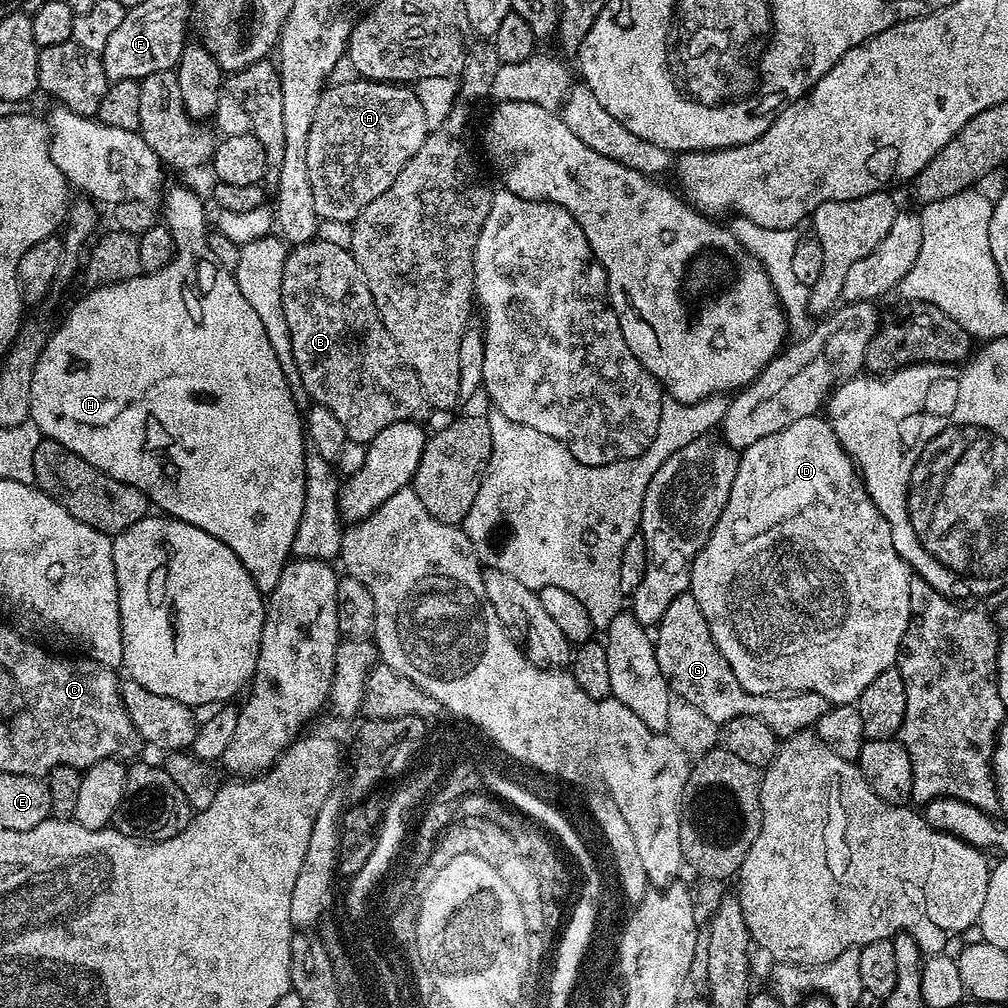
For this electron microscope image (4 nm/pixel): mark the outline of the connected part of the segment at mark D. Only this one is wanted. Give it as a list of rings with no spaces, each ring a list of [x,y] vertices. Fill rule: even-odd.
[[[823,415],[798,418],[786,430],[778,430],[774,434],[766,434],[766,438],[758,438],[750,447],[739,453],[736,461],[734,484],[730,486],[728,505],[722,510],[710,538],[702,546],[702,550],[694,558],[690,574],[690,591],[698,602],[698,610],[702,610],[702,618],[706,618],[706,626],[710,626],[710,634],[726,662],[730,662],[730,670],[734,670],[734,678],[750,694],[755,696],[774,696],[794,692],[813,692],[822,694],[829,705],[856,704],[862,690],[882,674],[882,670],[893,667],[900,655],[900,643],[908,629],[910,614],[910,578],[914,575],[909,561],[903,560],[894,550],[894,538],[890,534],[890,526],[886,518],[874,506],[870,494],[864,488],[857,465],[851,456],[844,451],[838,438],[832,432],[832,425]]]

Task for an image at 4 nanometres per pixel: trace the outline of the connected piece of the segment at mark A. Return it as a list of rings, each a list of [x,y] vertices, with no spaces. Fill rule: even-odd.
[[[354,78],[345,84],[325,87],[306,138],[306,166],[310,169],[310,190],[314,190],[317,217],[351,224],[366,206],[370,206],[370,202],[374,202],[374,198],[378,198],[378,194],[390,190],[394,178],[402,174],[402,166],[418,154],[429,131],[430,125],[415,91],[403,83]]]

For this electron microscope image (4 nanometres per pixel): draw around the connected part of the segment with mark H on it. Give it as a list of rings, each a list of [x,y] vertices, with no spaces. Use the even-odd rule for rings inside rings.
[[[169,187],[167,191],[163,193],[162,204],[165,204],[168,208],[192,208],[192,220],[188,220],[184,224],[184,228],[188,232],[177,231],[175,233],[176,250],[172,261],[166,266],[162,266],[162,270],[158,270],[157,272],[146,272],[139,276],[135,276],[134,278],[130,278],[126,282],[107,284],[101,288],[85,291],[85,296],[65,314],[64,321],[62,321],[56,329],[54,327],[51,329],[46,346],[42,350],[42,354],[34,366],[34,382],[30,382],[30,410],[32,411],[30,420],[40,428],[47,439],[58,442],[62,446],[66,446],[66,450],[74,450],[74,454],[78,454],[78,458],[86,458],[86,462],[90,462],[90,466],[94,466],[98,470],[110,474],[110,478],[118,478],[118,482],[126,482],[130,486],[142,490],[142,494],[146,494],[149,501],[151,501],[155,507],[156,504],[160,507],[157,509],[159,509],[161,513],[171,516],[173,520],[186,522],[190,526],[198,526],[198,530],[206,530],[206,534],[214,534],[214,538],[218,538],[218,542],[226,542],[226,546],[230,546],[230,550],[234,550],[234,554],[238,554],[238,562],[242,562],[242,566],[246,566],[250,578],[254,578],[254,586],[258,586],[258,590],[261,594],[267,594],[274,590],[274,586],[278,586],[278,578],[282,574],[282,570],[285,566],[288,565],[289,559],[292,556],[294,534],[298,534],[298,522],[302,522],[302,506],[306,502],[306,470],[304,469],[304,457],[306,455],[306,424],[302,419],[301,405],[290,394],[290,386],[282,374],[282,366],[278,366],[278,354],[274,354],[274,346],[270,346],[270,338],[266,338],[266,329],[262,326],[262,321],[258,318],[258,313],[254,311],[254,306],[250,306],[250,302],[246,302],[246,298],[242,298],[242,290],[238,290],[235,275],[233,275],[229,269],[227,272],[227,270],[216,261],[216,256],[212,253],[212,248],[208,245],[207,238],[200,236],[204,232],[204,204],[200,201],[199,194],[191,192],[188,188],[171,188],[172,187]]]

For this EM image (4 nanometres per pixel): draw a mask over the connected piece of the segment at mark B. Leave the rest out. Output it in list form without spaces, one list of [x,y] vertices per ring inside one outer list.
[[[319,239],[295,245],[288,253],[286,266],[282,266],[282,314],[286,314],[294,362],[308,400],[328,408],[342,422],[342,430],[346,430],[349,440],[367,446],[394,422],[425,419],[424,411],[429,411],[430,405],[418,382],[418,374],[400,362],[393,368],[388,365],[388,352],[396,352],[396,343],[390,338],[374,306],[370,286],[366,286],[366,278],[349,249]]]

